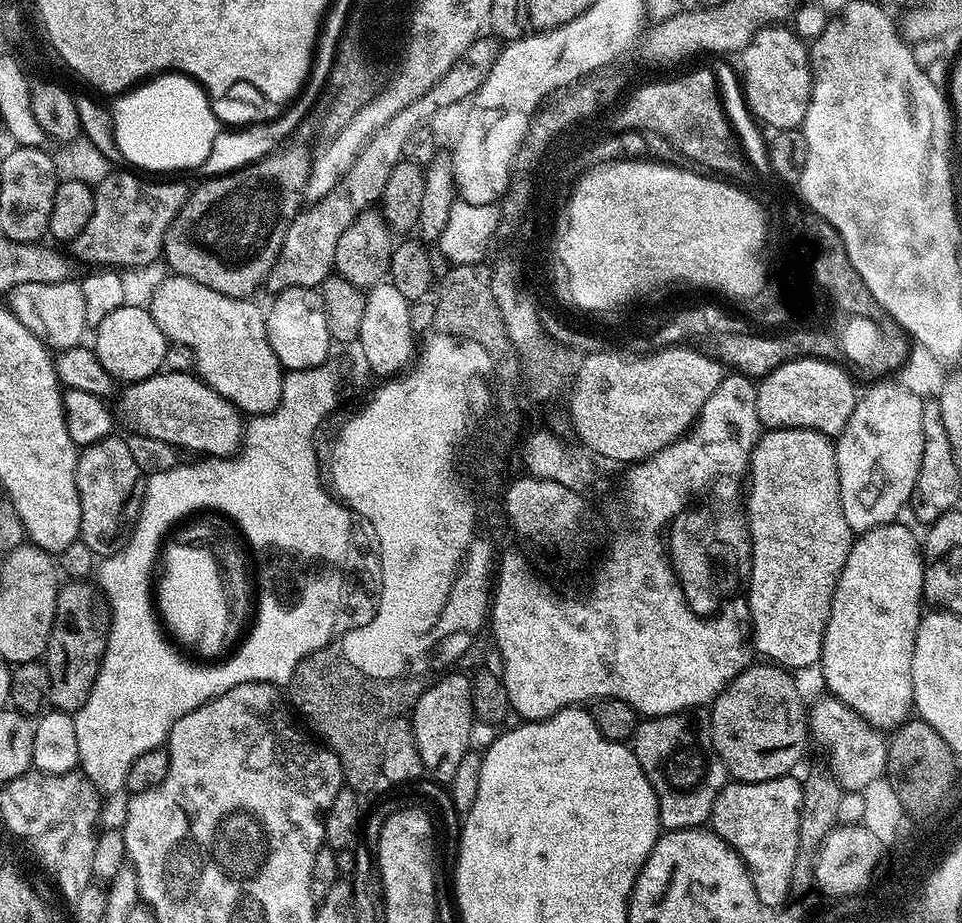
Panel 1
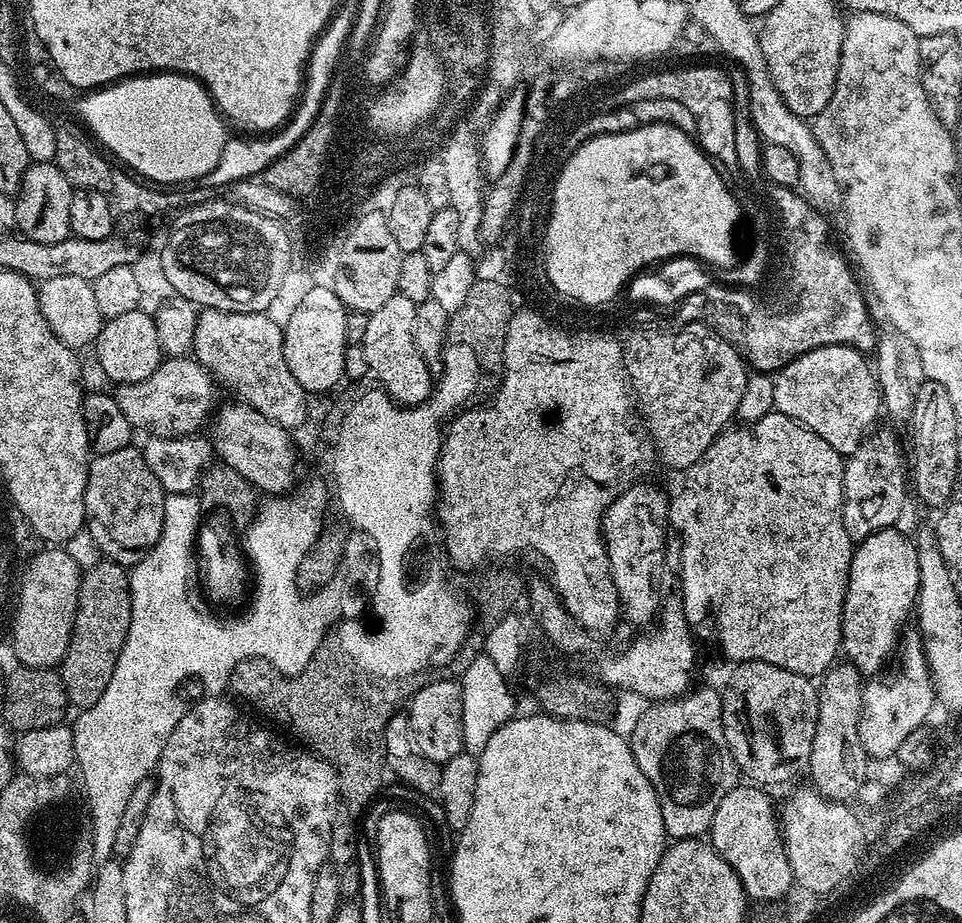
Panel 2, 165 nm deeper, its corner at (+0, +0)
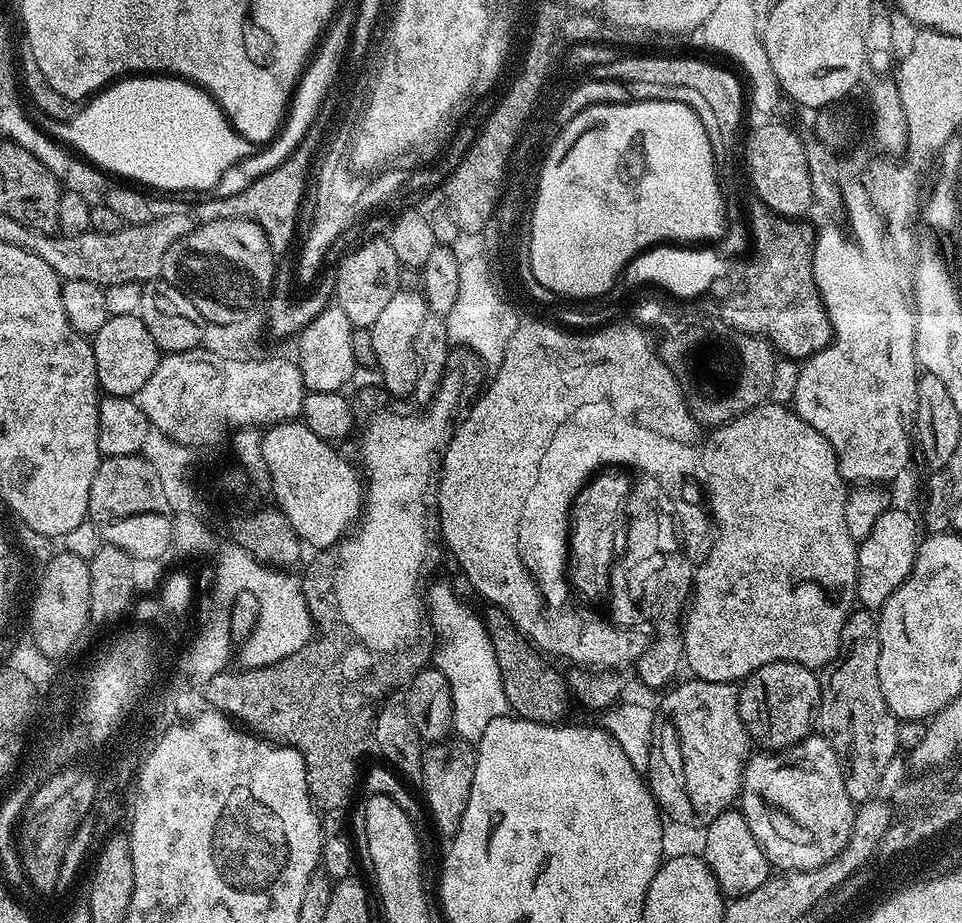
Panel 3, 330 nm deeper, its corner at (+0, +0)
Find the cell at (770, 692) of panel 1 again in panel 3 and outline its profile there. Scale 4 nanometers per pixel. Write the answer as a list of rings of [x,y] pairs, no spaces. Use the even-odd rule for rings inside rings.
[[[779,660],[774,663],[767,663],[766,666],[759,667],[748,677],[745,677],[739,689],[739,716],[748,732],[749,737],[766,747],[763,749],[777,752],[784,751],[800,743],[813,733],[818,720],[821,702],[821,688],[819,677],[815,671],[802,666],[800,663],[786,662]]]

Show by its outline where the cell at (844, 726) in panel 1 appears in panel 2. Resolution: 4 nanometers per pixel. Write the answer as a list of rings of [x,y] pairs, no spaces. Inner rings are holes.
[[[919,631],[903,633],[895,660],[891,667],[881,671],[875,678],[869,679],[863,687],[864,705],[860,707],[860,740],[872,758],[895,756],[902,742],[914,730],[925,727],[924,719],[931,714],[932,704],[934,705],[936,700],[936,691],[932,689],[932,675],[928,672],[928,663],[924,657],[924,642],[920,639]]]

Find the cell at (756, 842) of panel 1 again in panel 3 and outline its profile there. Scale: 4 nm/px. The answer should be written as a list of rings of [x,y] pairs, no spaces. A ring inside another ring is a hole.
[[[729,810],[718,814],[714,822],[703,829],[704,852],[702,858],[710,866],[714,878],[718,882],[725,897],[735,898],[750,894],[750,890],[758,890],[769,878],[770,865],[766,854],[758,846],[744,813],[739,810]]]

